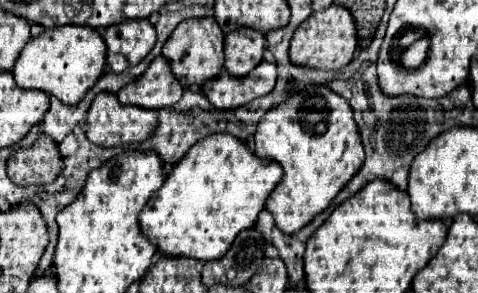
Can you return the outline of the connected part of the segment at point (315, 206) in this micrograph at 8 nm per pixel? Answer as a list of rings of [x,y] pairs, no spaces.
[[[312,82],[284,104],[268,110],[258,122],[254,142],[256,156],[272,158],[284,168],[284,176],[272,190],[266,210],[274,214],[276,226],[286,234],[298,232],[308,220],[326,210],[364,162],[364,146],[352,108],[328,84]]]

